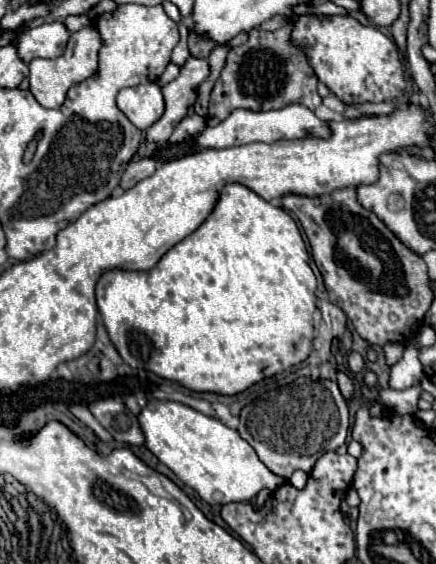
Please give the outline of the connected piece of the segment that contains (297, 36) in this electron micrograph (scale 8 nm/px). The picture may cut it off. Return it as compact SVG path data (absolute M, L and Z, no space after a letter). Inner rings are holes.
M310 16L304 20L304 30L292 28L290 40L306 52L308 64L314 68L318 80L346 104L390 102L406 88L396 44L378 28L364 26L352 16Z

